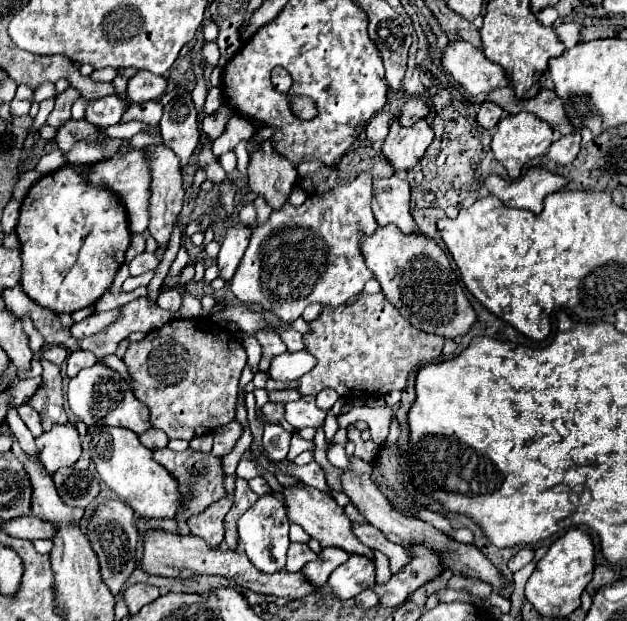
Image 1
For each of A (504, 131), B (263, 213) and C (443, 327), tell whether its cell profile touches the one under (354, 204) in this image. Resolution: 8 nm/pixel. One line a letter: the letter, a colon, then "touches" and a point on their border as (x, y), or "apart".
A: apart
B: touches (265, 222)
C: touches (362, 253)

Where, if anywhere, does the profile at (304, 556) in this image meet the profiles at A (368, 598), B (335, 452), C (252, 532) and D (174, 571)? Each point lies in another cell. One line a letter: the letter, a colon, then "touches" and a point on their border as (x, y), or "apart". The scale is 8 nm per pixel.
A: apart
B: apart
C: touches (286, 555)
D: touches (292, 572)

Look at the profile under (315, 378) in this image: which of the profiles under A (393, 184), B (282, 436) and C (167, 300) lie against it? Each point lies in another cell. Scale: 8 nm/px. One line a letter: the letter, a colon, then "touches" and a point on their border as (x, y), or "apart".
A: apart
B: apart
C: apart

